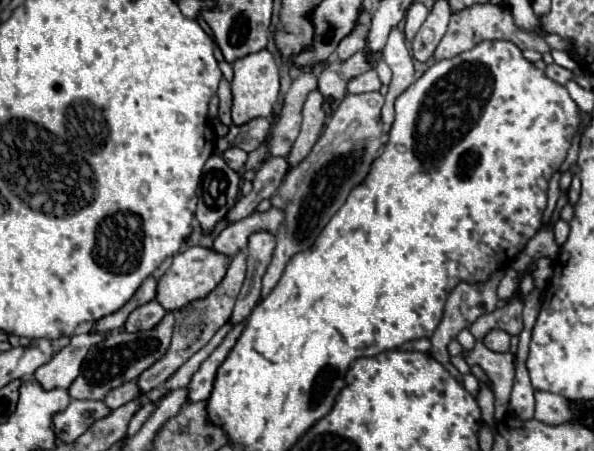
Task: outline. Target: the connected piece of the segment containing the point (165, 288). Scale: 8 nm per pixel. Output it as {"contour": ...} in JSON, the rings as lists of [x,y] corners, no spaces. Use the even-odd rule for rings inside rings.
{"contour":[[[191,246],[185,252],[179,252],[173,256],[171,268],[157,280],[157,296],[155,300],[165,308],[165,310],[177,310],[189,304],[191,300],[207,296],[225,276],[229,258],[213,252],[211,248],[201,248],[201,246]]]}

